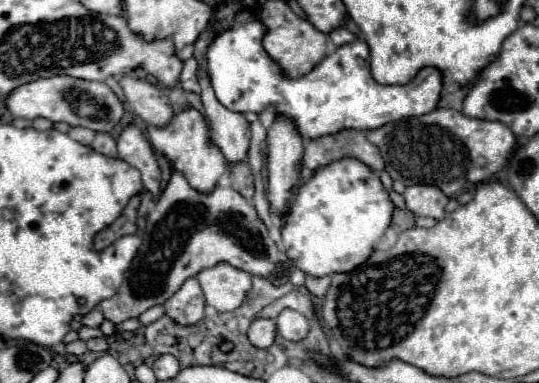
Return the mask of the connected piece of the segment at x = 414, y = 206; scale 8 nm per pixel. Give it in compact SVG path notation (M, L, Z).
M408 186L404 190L406 208L414 216L432 216L436 220L444 218L444 206L448 198L434 186Z

